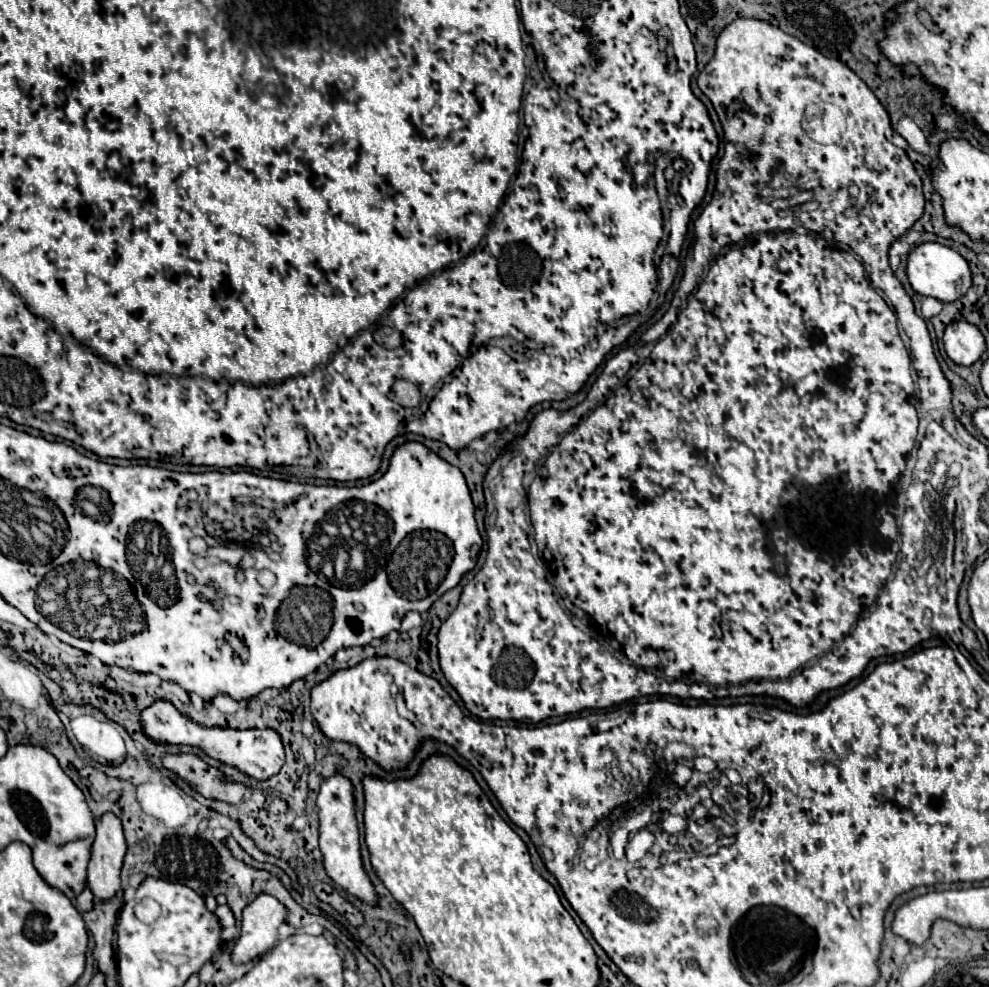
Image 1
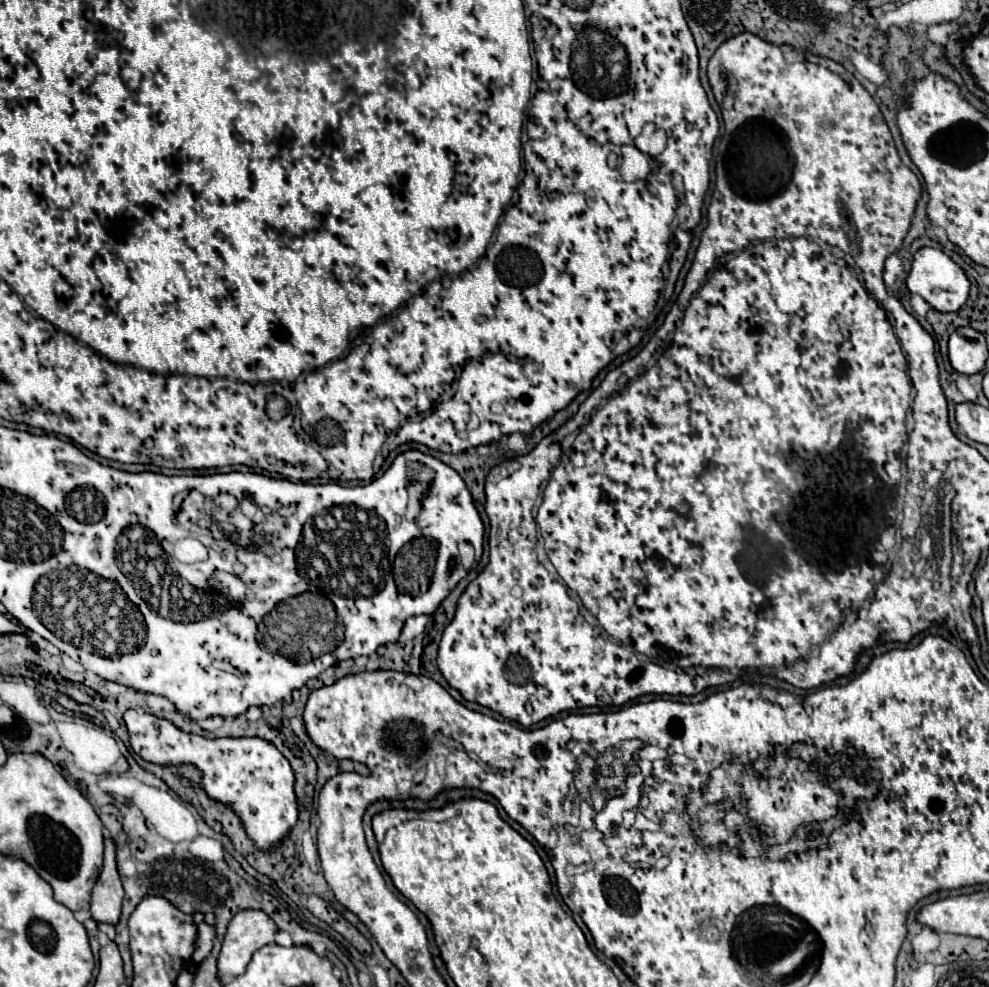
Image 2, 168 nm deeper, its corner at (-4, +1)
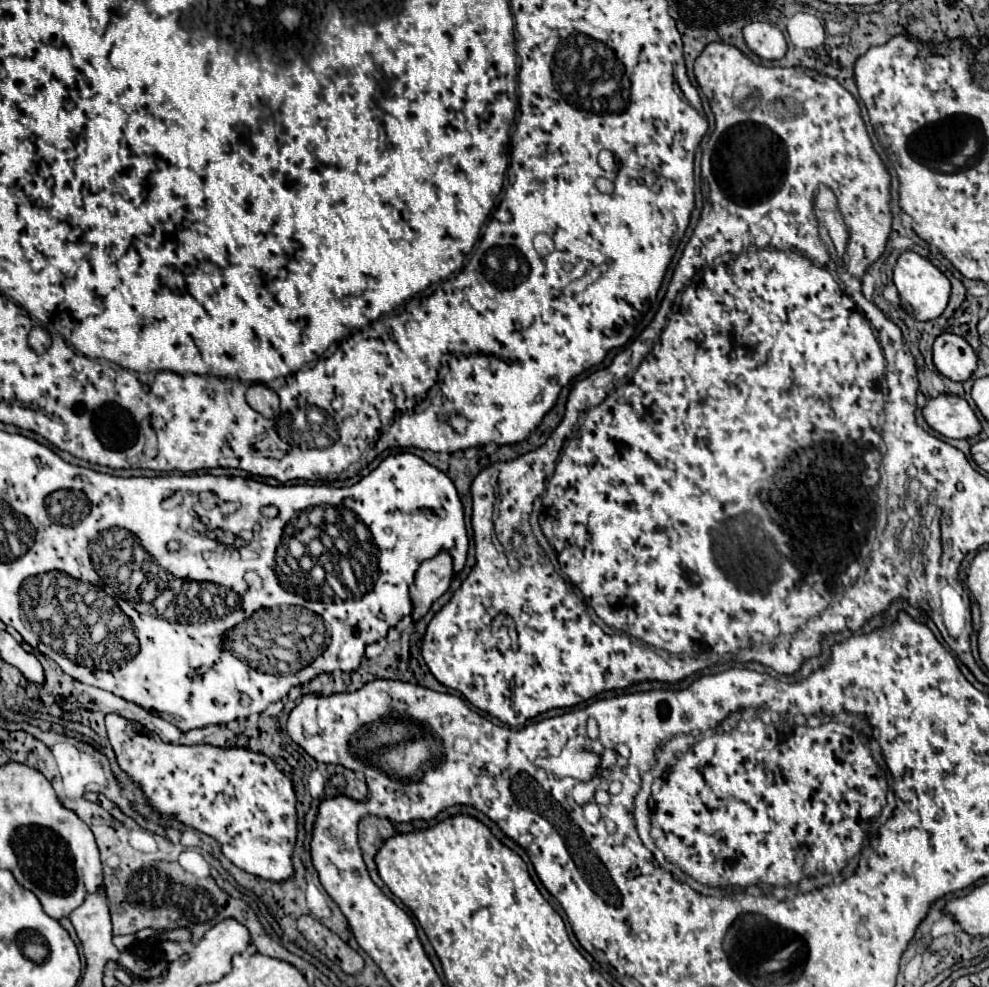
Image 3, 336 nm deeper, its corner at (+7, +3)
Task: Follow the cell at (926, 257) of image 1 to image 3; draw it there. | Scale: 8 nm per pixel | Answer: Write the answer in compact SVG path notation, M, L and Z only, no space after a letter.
M905 251L899 255L897 265L893 269L893 283L899 291L901 297L901 307L915 317L917 321L931 321L937 319L949 301L949 293L951 293L951 283L949 279L925 257L921 257L915 251Z

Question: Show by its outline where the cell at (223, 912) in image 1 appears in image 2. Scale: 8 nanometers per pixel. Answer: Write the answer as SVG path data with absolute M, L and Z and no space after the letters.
M198 923L198 933L196 933L196 949L192 953L192 961L194 963L200 963L204 957L210 955L212 951L212 941L214 941L214 931L212 931L212 925L206 925L206 923Z

